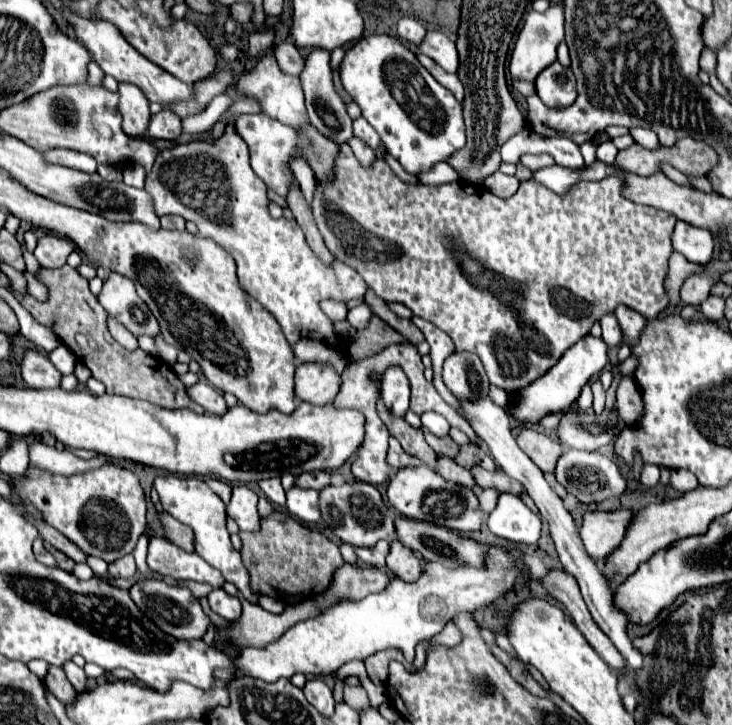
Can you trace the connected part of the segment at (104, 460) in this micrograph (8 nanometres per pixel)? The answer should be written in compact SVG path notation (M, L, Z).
M35 442L29 448L30 467L41 468L41 470L47 470L47 472L53 472L53 474L63 474L63 476L101 468L109 462L113 462L113 460L109 456L103 456L103 454L99 454L91 460L83 460L83 458L77 458L75 454L71 454L65 448L49 448L41 442Z

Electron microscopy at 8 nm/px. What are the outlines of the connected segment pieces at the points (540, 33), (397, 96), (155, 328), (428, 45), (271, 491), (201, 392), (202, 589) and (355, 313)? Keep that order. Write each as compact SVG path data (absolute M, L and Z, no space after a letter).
M551 4L547 8L547 12L543 12L543 14L529 10L525 14L525 22L519 30L517 42L511 52L511 62L509 62L511 80L533 82L537 78L537 74L557 58L555 50L561 40L563 40L563 4Z
M387 34L359 38L345 52L339 76L345 92L359 104L361 116L377 130L385 152L407 172L427 172L463 148L465 124L461 104L421 66L411 50L395 44Z
M111 272L103 282L103 290L97 296L99 304L121 322L133 336L155 336L159 334L159 324L147 304L137 296L133 280L127 276Z
M429 30L423 38L423 42L415 46L415 52L421 52L421 54L433 58L447 72L455 72L455 68L459 66L455 42L441 30Z
M269 478L269 480L261 480L259 482L261 490L265 492L265 496L277 504L277 506L285 506L285 490L281 486L281 478Z
M197 382L195 386L191 386L189 390L189 396L197 402L197 404L201 404L203 408L205 408L205 412L209 412L209 414L225 414L229 408L227 408L227 404L225 404L225 400L223 400L223 394L221 392L217 392L213 386L209 386L207 382Z
M179 582L179 586L185 586L185 588L189 588L197 600L201 600L203 596L207 596L207 594L211 592L209 584L197 584L197 582Z
M359 304L349 310L347 320L355 330L365 330L369 326L369 320L373 318L373 310L369 304Z

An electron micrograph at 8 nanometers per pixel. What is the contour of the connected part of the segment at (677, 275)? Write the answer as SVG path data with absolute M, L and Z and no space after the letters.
M673 252L671 258L669 258L669 274L667 274L667 286L665 286L665 292L669 296L669 308L675 308L681 304L681 296L679 296L679 290L683 286L683 282L693 276L693 274L705 274L707 266L699 266L699 264L693 264L689 262L683 254L679 252Z

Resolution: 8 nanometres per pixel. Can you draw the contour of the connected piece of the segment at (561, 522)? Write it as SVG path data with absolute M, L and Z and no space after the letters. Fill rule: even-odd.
M479 396L477 400L459 400L459 406L461 406L465 418L469 420L471 428L477 432L477 436L483 438L483 440L489 444L489 450L491 450L493 458L497 460L499 468L501 468L507 476L519 480L519 482L525 486L527 494L529 494L529 496L533 498L533 502L537 504L537 508L539 508L543 520L549 522L549 530L551 530L551 536L553 536L553 540L555 540L555 548L557 548L559 560L561 560L563 568L569 570L569 572L577 578L579 588L581 588L581 594L583 594L583 600L585 600L585 604L587 604L587 608L589 608L593 620L597 622L597 626L611 638L611 642L619 648L621 656L627 660L627 664L629 664L631 668L635 668L635 670L641 668L643 656L631 646L631 640L629 640L629 636L627 636L627 616L625 616L619 608L615 608L615 604L613 604L613 590L615 590L615 588L613 588L611 582L601 574L597 562L587 556L583 544L579 542L577 526L575 526L571 514L565 510L563 500L551 490L551 486L549 486L549 484L545 482L545 478L543 478L543 472L539 472L539 468L533 464L533 460L517 446L517 442L515 442L515 438L513 438L513 434L511 434L509 416L507 416L505 408L499 408L499 406L493 404L487 396Z

